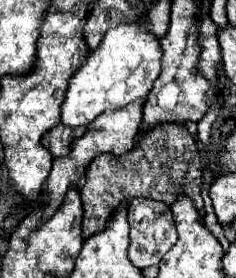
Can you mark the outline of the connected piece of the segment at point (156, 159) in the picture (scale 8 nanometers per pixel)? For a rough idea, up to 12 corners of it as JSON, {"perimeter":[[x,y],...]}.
{"perimeter":[[155,125],[89,165],[83,239],[135,197],[191,197],[201,155],[185,125]]}

